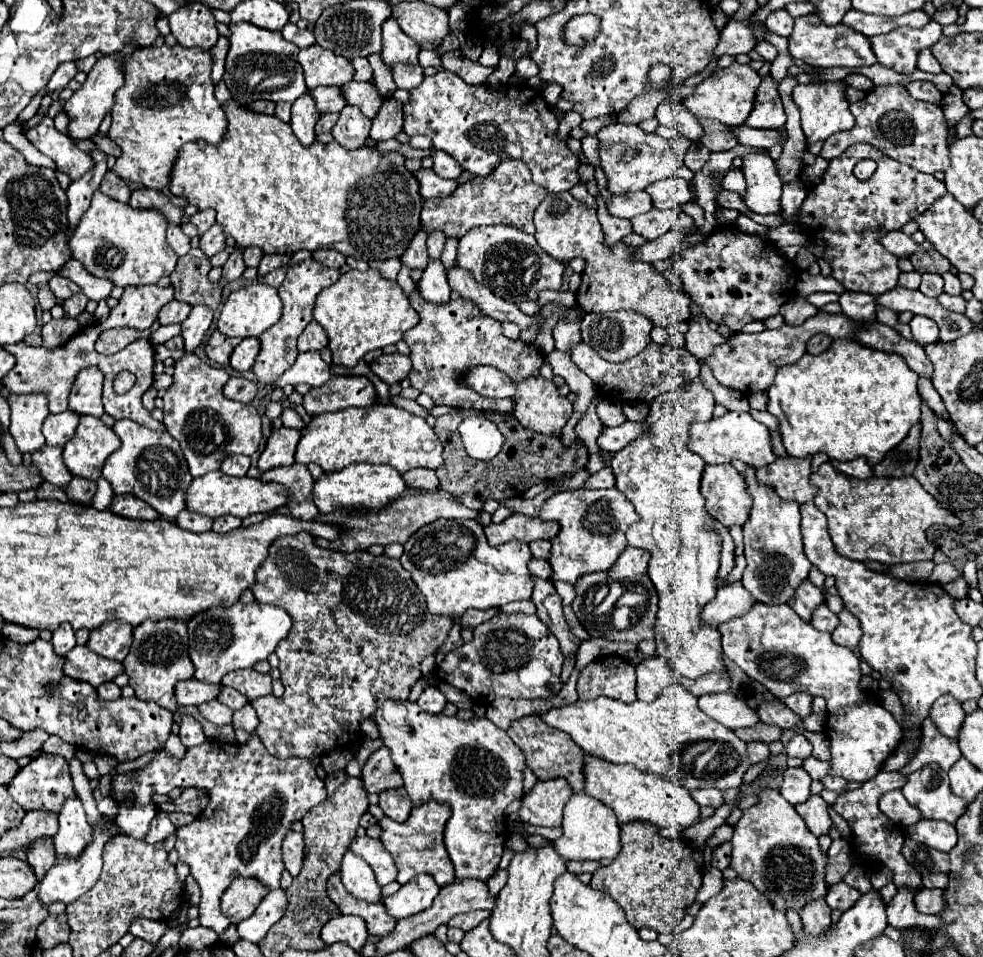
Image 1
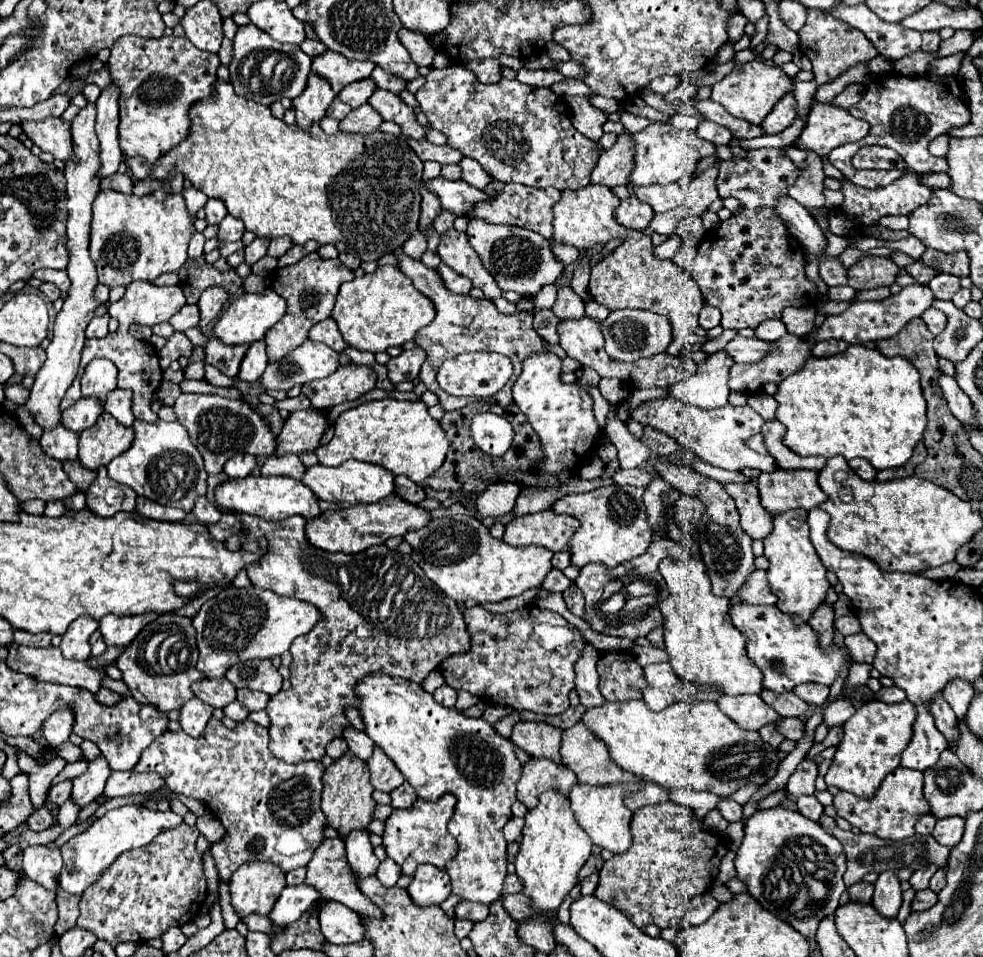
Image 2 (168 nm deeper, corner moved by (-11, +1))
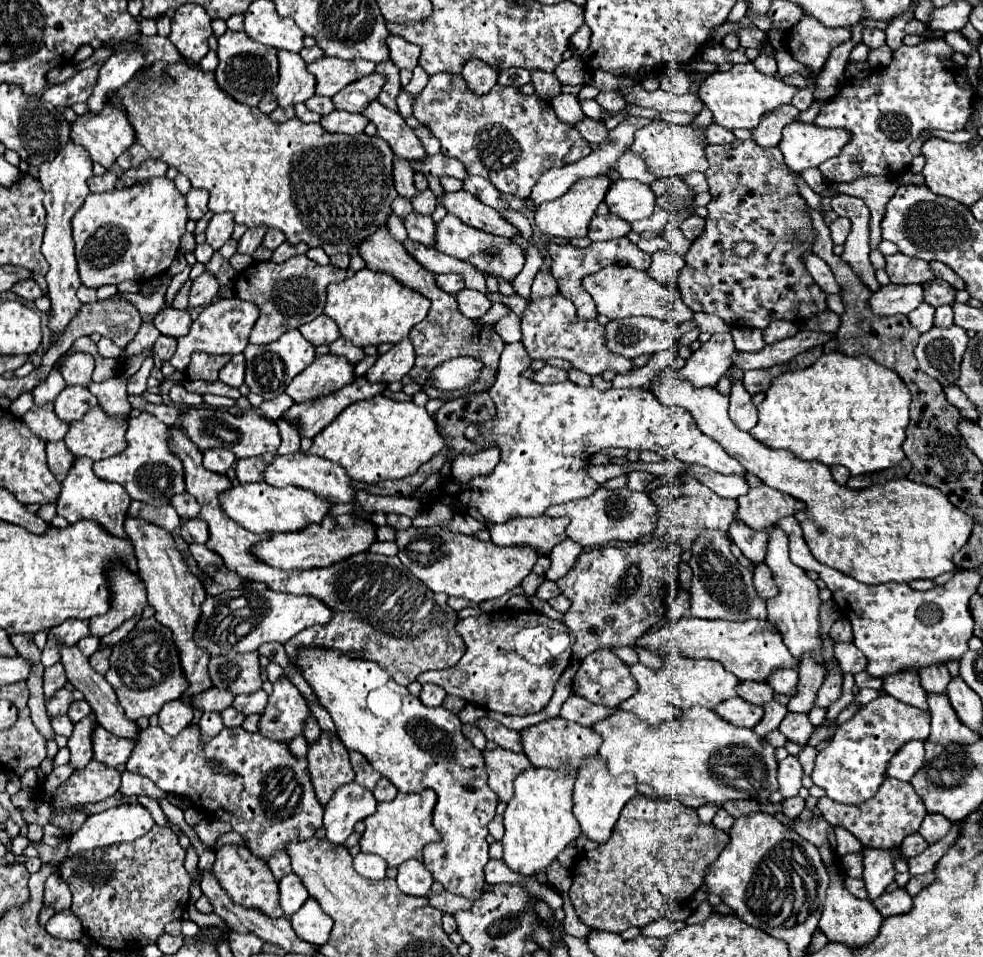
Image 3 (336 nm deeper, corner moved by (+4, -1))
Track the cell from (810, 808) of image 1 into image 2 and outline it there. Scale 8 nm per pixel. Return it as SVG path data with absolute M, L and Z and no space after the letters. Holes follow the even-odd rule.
M815 795L797 797L797 807L799 807L799 813L811 821L819 821L819 817L823 815L823 805L815 799Z

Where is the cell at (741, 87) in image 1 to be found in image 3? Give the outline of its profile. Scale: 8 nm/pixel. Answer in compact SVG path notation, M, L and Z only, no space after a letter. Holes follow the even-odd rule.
M752 63L734 65L730 71L716 71L698 89L702 103L714 115L714 123L726 127L728 131L754 129L760 123L760 117L764 113L776 109L778 105L790 103L794 93L796 93L796 87L784 85L778 77L772 77L772 75L768 77L768 75L756 71L756 67Z

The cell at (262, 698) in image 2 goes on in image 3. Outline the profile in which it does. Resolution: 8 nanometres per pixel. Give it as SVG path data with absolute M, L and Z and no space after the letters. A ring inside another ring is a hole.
M256 691L250 695L236 695L232 707L244 715L252 715L252 713L262 713L266 707L268 695L264 691Z

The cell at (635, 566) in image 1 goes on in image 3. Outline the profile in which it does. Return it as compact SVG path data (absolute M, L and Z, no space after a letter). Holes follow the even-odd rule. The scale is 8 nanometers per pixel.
M684 475L684 485L682 487L674 487L674 485L662 485L656 487L650 493L650 499L656 503L658 507L658 523L652 535L652 541L646 543L635 543L635 545L621 544L624 546L614 546L609 544L600 549L592 549L592 551L584 551L580 553L578 561L574 563L574 567L568 571L568 575L560 577L556 581L556 585L560 587L560 591L572 601L572 607L564 613L564 625L568 627L568 633L572 637L572 651L576 659L584 659L586 655L590 655L596 649L604 649L608 647L622 647L628 645L632 647L636 643L636 639L644 633L648 633L658 621L664 619L666 611L668 611L668 599L674 591L674 587L678 585L679 564L681 562L681 554L683 551L691 549L692 541L700 535L700 531L704 529L722 529L728 531L728 525L734 519L734 513L738 509L738 503L734 499L724 499L718 497L714 491L708 491L708 487L704 487L700 481L692 479L690 475ZM624 567L636 567L638 569L638 585L640 585L640 611L618 611L618 603L616 603L616 585L620 583L620 579L624 577Z

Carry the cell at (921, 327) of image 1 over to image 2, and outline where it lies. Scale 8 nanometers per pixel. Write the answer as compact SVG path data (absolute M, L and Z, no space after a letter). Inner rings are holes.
M929 307L929 309L921 315L921 319L925 321L925 325L929 327L929 331L931 331L933 335L939 335L939 333L945 329L945 323L947 323L945 313L939 311L939 309L933 309L933 307Z

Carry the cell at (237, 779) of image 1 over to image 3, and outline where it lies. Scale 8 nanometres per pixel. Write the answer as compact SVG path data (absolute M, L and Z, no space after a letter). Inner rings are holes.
M196 723L176 737L170 737L160 727L148 727L140 731L126 769L152 779L166 793L188 797L190 805L204 817L232 825L232 831L244 837L244 845L264 861L286 851L294 839L312 839L316 829L322 827L324 807L312 791L306 759L294 757L286 743L270 741L242 727L224 727L208 743L202 741ZM214 763L226 771L216 771Z

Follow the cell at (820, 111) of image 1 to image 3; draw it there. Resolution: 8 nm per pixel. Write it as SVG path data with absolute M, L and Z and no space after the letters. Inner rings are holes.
M800 119L792 121L782 131L782 141L778 143L786 165L802 173L808 167L818 167L830 157L836 157L852 135L842 129L816 127L814 123L802 123Z

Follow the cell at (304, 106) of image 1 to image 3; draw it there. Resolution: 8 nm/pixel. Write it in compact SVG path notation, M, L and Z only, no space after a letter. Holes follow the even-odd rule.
M278 51L280 59L280 81L274 87L278 107L288 109L296 103L304 103L314 95L316 79L308 73L304 59L298 53Z

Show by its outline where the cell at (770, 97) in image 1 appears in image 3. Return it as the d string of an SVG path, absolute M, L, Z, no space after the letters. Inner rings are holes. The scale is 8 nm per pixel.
M794 105L776 107L776 111L770 111L768 115L764 115L760 125L756 129L752 129L752 139L756 143L760 143L762 147L778 145L780 139L782 139L782 129L788 123L792 123L798 117L798 113L800 111L796 111Z

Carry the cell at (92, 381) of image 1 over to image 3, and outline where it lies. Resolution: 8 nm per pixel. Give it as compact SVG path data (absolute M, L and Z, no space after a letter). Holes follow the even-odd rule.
M74 353L68 359L64 359L62 375L66 385L82 385L88 387L92 383L92 371L94 371L94 359L88 353Z

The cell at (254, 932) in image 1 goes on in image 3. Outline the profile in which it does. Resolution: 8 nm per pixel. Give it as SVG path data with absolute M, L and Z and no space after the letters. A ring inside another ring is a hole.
M290 873L280 881L280 907L284 911L284 917L290 917L294 911L298 911L308 897L310 895L300 883L298 875Z

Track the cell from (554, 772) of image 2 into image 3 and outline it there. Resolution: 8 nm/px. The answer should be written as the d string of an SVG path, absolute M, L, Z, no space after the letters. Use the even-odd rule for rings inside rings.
M506 749L484 751L486 769L488 769L488 785L500 797L500 801L510 801L514 795L514 779L520 771L532 767L530 759L524 753L512 753Z

